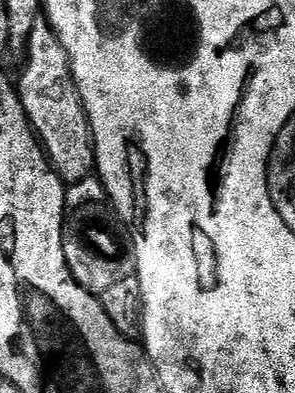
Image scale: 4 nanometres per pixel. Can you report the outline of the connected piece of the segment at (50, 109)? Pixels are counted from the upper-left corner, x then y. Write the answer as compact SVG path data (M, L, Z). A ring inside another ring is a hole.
M37 22L30 30L24 62L24 73L20 76L20 84L18 80L18 91L28 124L40 141L40 147L44 149L44 155L47 156L53 172L65 185L82 182L93 175L96 167L96 145L92 143L92 127L88 124L88 115L76 93L64 49L56 41L47 22Z

